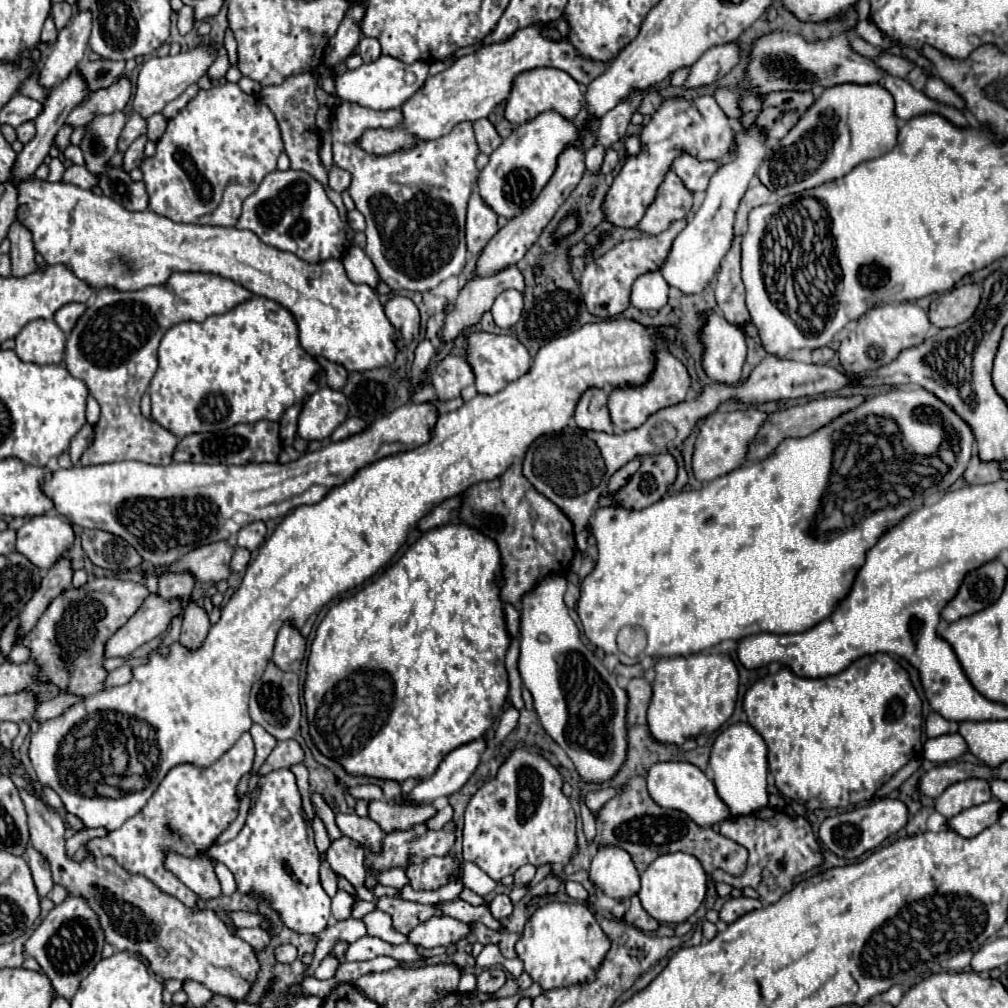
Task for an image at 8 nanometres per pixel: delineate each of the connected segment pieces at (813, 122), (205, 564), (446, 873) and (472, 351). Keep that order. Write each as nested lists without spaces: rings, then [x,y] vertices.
[[[881,83],[833,85],[829,89],[823,89],[823,93],[815,97],[813,105],[805,109],[797,125],[793,125],[793,129],[781,139],[781,145],[773,147],[767,153],[767,161],[761,163],[757,175],[761,183],[769,191],[777,193],[779,197],[801,193],[801,191],[807,191],[843,177],[855,165],[867,159],[875,159],[889,153],[897,145],[897,133],[899,133],[899,127],[897,127],[897,115],[895,115],[895,101],[893,101],[893,95]]]
[[[217,541],[217,545],[201,545],[201,549],[193,549],[173,565],[171,571],[191,571],[197,581],[225,581],[231,575],[231,557],[235,547],[229,541]]]
[[[455,855],[445,857],[429,857],[429,861],[409,861],[409,869],[405,875],[415,891],[423,889],[439,889],[449,881],[459,877],[461,861]]]
[[[483,331],[467,333],[467,359],[475,373],[477,391],[483,395],[499,393],[511,381],[523,377],[531,369],[531,355],[529,351],[511,335],[491,335]]]

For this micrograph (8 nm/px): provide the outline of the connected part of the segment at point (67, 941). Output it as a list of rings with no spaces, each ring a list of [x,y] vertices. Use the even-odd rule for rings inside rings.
[[[67,895],[67,899],[55,905],[35,929],[35,933],[29,937],[29,941],[25,943],[25,953],[39,961],[43,973],[51,979],[55,993],[71,999],[79,989],[79,983],[103,959],[103,945],[105,933],[101,933],[101,923],[97,921],[97,913],[89,909],[89,901],[85,901],[85,897]]]

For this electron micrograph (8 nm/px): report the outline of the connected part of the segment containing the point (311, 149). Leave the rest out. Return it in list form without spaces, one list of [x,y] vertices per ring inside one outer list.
[[[301,73],[297,77],[287,77],[281,85],[263,87],[261,89],[261,101],[265,101],[265,105],[275,113],[275,117],[279,121],[283,143],[285,143],[285,153],[291,159],[291,169],[307,171],[317,181],[321,181],[323,187],[329,193],[329,199],[339,209],[339,213],[345,221],[347,209],[341,201],[341,195],[327,187],[327,173],[325,173],[321,161],[319,161],[319,131],[317,131],[317,125],[315,125],[315,113],[319,109],[319,101],[315,97],[315,85],[317,85],[317,75],[315,73]]]

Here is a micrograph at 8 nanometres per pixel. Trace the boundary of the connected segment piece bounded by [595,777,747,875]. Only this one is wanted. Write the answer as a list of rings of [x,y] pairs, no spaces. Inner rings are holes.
[[[641,777],[631,779],[621,793],[617,793],[613,799],[609,799],[603,809],[599,811],[599,819],[603,821],[601,835],[595,837],[597,843],[603,845],[617,845],[625,849],[637,867],[637,871],[645,871],[647,865],[665,853],[689,853],[697,857],[707,873],[713,873],[715,869],[723,869],[731,875],[741,875],[747,863],[747,849],[733,843],[731,839],[723,837],[721,833],[715,833],[711,827],[699,827],[693,823],[685,813],[663,809],[653,803],[653,799],[647,793],[645,781]]]

